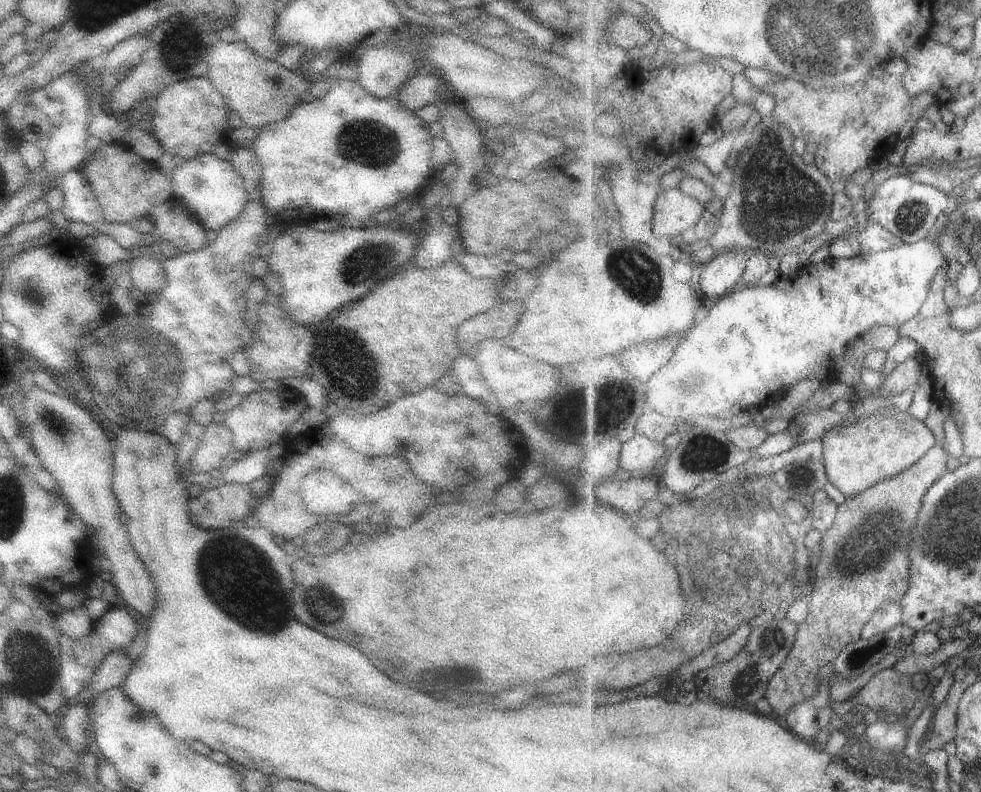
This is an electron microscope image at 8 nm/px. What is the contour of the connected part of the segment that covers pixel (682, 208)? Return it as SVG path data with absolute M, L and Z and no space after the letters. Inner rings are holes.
M680 186L666 189L658 198L656 212L653 220L653 232L655 237L676 238L680 241L689 240L692 228L706 213L706 205L692 195L686 194Z

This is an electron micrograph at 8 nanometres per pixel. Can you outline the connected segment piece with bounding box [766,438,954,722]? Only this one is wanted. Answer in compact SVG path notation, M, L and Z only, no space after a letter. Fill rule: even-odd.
M944 438L942 443L936 443L935 448L911 469L873 486L858 496L848 498L840 505L836 522L822 536L819 548L822 550L822 564L820 553L816 554L816 581L811 596L810 616L799 625L791 656L768 687L766 697L774 708L773 715L782 722L793 706L817 696L820 670L826 664L834 663L850 643L863 638L864 629L876 612L887 602L901 604L903 598L907 596L908 589L911 588L911 546L914 545L914 532L919 526L924 497L931 486L949 471L948 462L953 457L946 450Z

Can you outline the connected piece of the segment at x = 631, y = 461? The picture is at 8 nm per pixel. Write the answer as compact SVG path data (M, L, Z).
M634 436L624 444L622 452L622 468L626 470L624 475L629 476L631 472L654 468L668 454L668 449L665 444L649 436Z

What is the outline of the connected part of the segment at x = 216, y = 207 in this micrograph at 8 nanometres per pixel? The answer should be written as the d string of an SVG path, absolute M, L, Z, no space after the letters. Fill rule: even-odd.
M204 153L188 159L171 174L171 181L176 198L206 230L221 231L246 208L248 197L244 180L226 155L219 159L214 153Z

